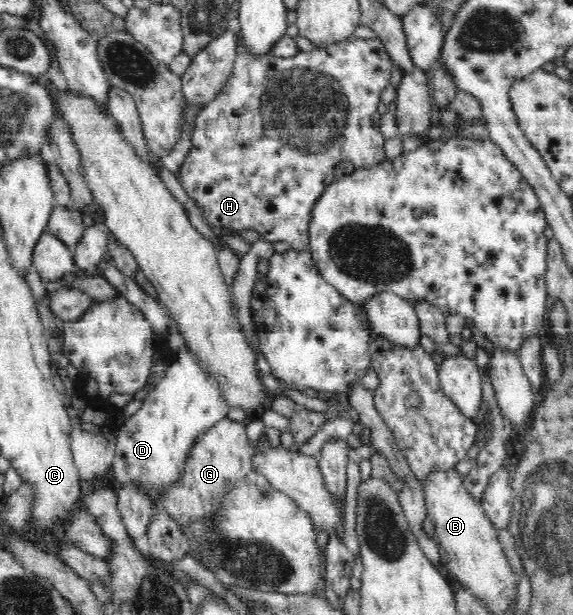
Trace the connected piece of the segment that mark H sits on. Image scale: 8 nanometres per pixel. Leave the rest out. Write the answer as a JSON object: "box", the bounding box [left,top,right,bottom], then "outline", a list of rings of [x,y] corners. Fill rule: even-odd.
{"box":[178,21,393,252],"outline":[[[233,21],[231,28],[237,32],[236,59],[233,63],[232,76],[226,81],[222,90],[201,109],[192,128],[192,149],[186,156],[181,169],[178,169],[178,181],[201,209],[203,217],[209,225],[233,230],[253,229],[259,237],[271,243],[287,241],[292,249],[304,252],[310,249],[309,224],[313,206],[317,203],[325,188],[333,183],[333,170],[340,162],[351,161],[357,169],[373,168],[380,165],[385,158],[385,137],[380,132],[380,127],[373,124],[373,115],[381,103],[381,93],[389,85],[393,64],[389,54],[385,51],[383,43],[377,38],[359,39],[353,34],[346,40],[329,44],[324,48],[315,47],[312,51],[302,52],[295,57],[276,57],[275,55],[254,57],[242,43],[238,22]]]}

